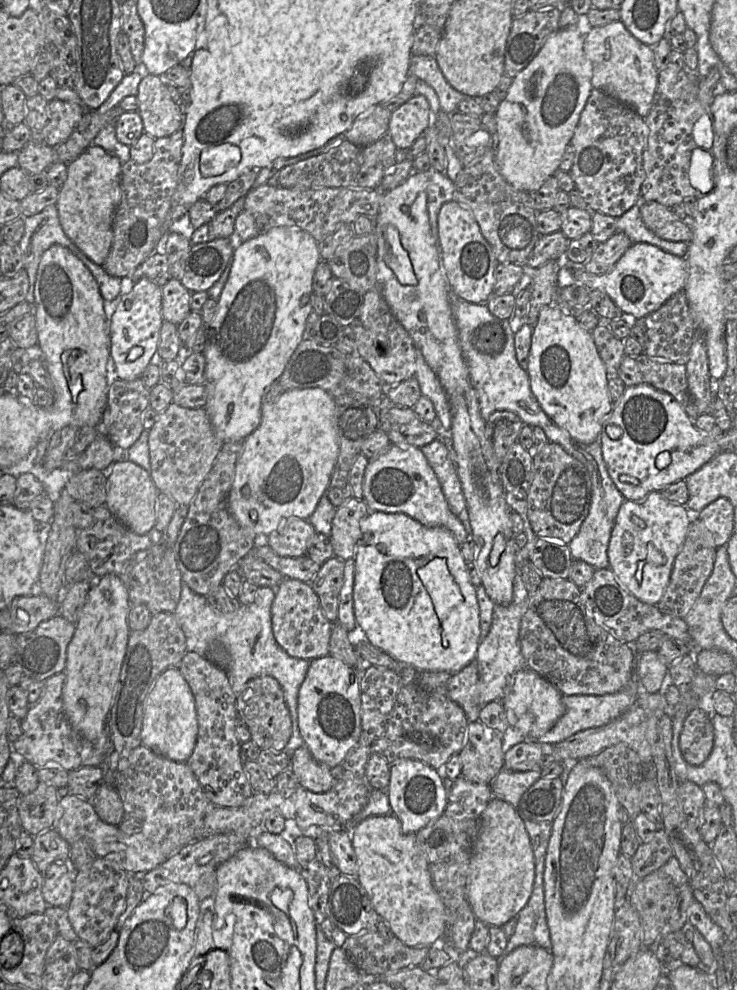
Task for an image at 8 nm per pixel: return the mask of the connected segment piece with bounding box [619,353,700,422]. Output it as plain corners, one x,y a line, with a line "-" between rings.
645,353
625,355
619,367
619,377
626,387
645,383
669,393
693,422
700,415
689,393
687,369
683,363
651,358

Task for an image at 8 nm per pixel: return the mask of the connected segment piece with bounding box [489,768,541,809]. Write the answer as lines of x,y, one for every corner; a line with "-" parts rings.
503,768
489,785
494,798
499,798
517,809
522,795
539,778
541,772
537,770
518,772

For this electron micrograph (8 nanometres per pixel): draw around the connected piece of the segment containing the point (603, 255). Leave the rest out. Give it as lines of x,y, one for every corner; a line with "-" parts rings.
616,231
605,242
598,244
585,263
586,271
594,275
603,275
609,272
631,244
632,241
626,234

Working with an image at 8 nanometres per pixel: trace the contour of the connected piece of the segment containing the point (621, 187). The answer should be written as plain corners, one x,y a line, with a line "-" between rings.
592,89
571,139
575,155
569,171
591,212
618,218
640,204
647,134
644,118
634,109
599,89

